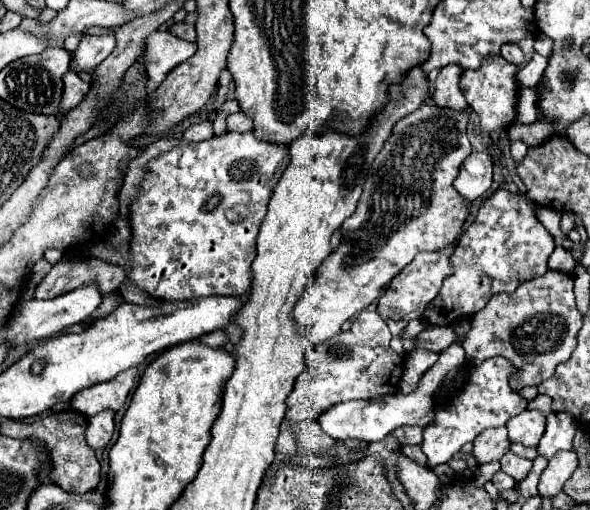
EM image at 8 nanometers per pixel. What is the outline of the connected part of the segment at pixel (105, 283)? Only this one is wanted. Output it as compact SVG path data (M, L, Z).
M95 257L61 261L59 265L53 265L53 269L37 285L35 299L53 299L91 281L99 283L101 293L117 291L125 281L125 269L113 269L111 263Z

